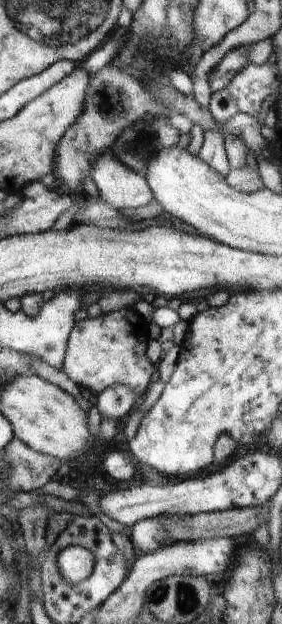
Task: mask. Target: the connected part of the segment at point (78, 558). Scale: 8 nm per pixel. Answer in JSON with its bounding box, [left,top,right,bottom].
[59,545,98,585]

